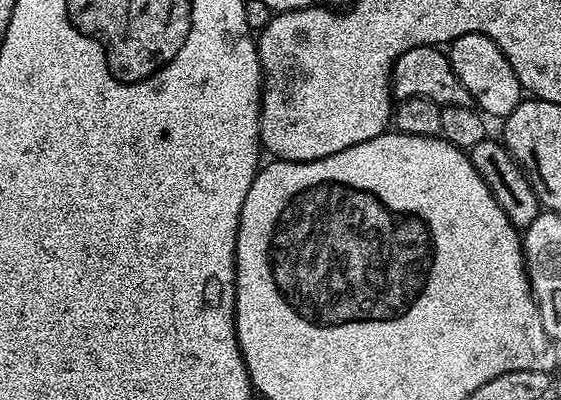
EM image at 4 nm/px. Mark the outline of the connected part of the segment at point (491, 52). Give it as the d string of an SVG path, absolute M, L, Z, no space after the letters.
M482 33L459 35L459 39L449 42L447 56L455 75L459 75L459 83L467 87L473 105L486 118L504 119L511 115L511 111L515 111L515 107L519 107L519 103L523 100L519 79L515 71L511 71L507 55L503 55L503 51L490 37Z

